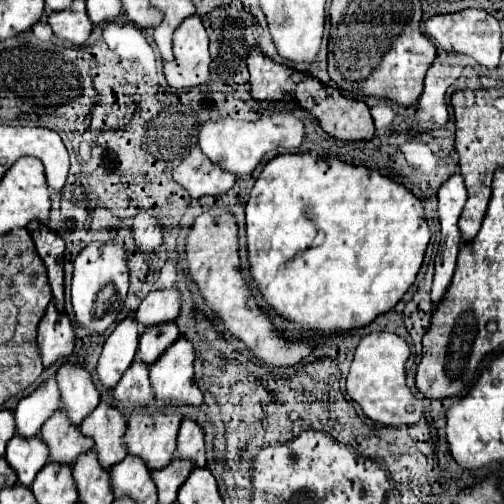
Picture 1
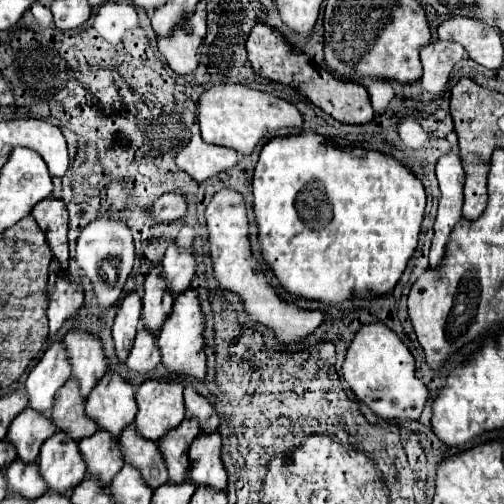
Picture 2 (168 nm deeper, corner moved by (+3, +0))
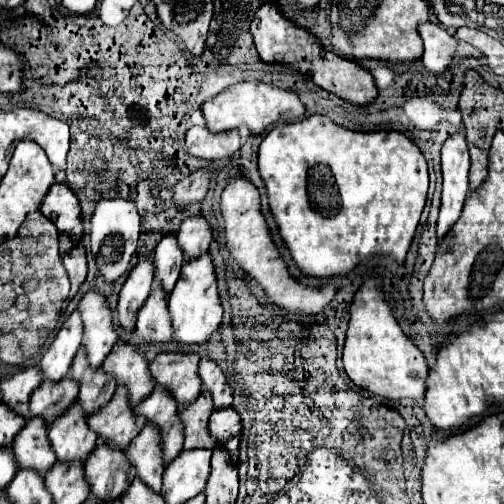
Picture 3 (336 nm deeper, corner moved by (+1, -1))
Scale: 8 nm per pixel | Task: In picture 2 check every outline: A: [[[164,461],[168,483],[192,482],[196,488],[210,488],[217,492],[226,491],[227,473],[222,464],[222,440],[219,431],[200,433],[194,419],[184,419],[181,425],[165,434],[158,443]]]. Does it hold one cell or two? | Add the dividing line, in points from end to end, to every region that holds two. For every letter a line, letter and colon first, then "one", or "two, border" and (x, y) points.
A: two, border (199, 432), (188, 447), (188, 465), (184, 472), (185, 480)

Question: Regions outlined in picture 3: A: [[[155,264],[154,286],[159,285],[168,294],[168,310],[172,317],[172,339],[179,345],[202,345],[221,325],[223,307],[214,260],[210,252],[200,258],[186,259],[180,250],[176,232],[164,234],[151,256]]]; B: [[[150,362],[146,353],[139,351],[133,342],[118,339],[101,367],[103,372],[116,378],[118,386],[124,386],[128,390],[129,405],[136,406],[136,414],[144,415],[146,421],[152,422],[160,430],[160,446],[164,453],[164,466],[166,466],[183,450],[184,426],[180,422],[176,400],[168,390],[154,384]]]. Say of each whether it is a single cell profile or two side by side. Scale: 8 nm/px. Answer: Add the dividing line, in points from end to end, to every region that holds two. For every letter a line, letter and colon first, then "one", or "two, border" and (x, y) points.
A: two, border (186, 259), (179, 271), (178, 279), (169, 294)
B: two, border (156, 386), (145, 397), (136, 406)

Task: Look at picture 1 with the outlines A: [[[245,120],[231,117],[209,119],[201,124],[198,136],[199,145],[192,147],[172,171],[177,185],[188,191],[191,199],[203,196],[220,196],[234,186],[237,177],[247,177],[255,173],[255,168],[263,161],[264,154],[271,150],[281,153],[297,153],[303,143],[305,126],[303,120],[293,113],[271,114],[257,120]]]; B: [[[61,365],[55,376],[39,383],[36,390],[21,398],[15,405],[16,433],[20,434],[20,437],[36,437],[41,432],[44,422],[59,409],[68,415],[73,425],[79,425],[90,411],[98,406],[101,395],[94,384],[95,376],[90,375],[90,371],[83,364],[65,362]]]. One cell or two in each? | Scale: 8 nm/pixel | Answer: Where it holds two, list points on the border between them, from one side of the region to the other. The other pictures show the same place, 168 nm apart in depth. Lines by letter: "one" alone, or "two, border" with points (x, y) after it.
A: two, border (199, 145), (198, 147), (210, 160), (217, 162), (236, 177)
B: two, border (55, 376), (60, 395), (60, 408)

